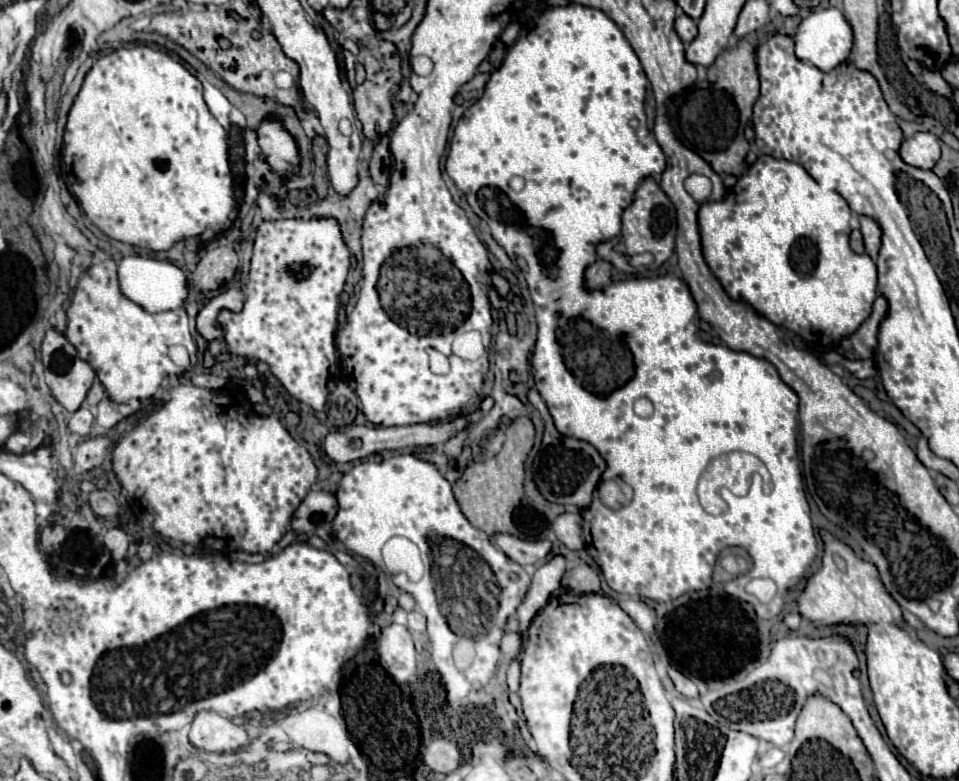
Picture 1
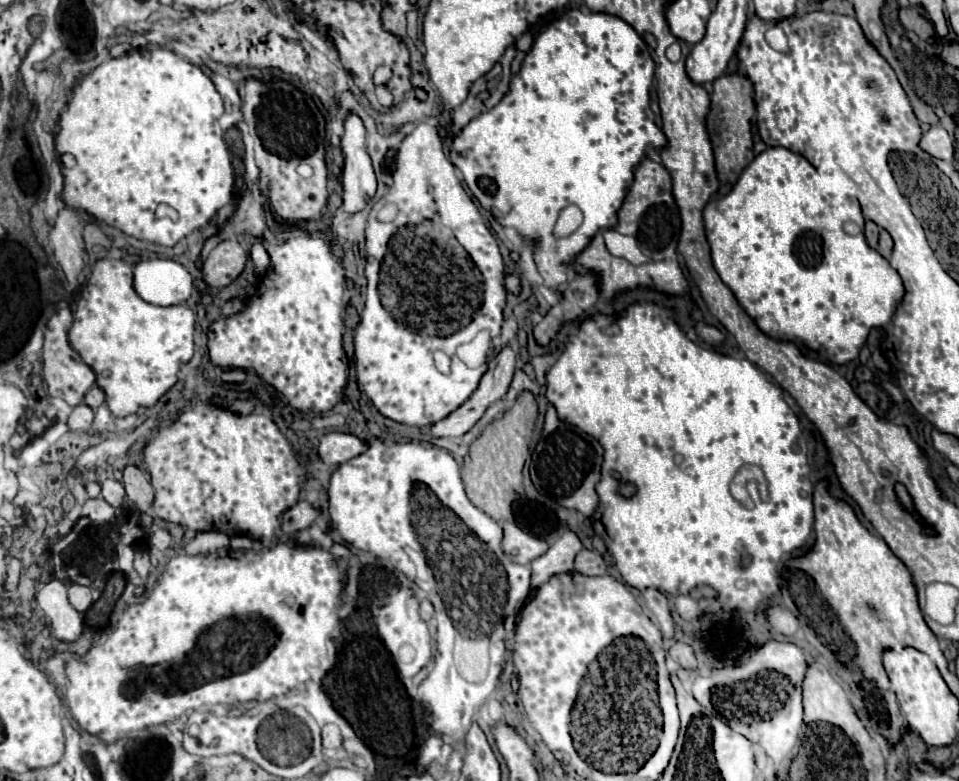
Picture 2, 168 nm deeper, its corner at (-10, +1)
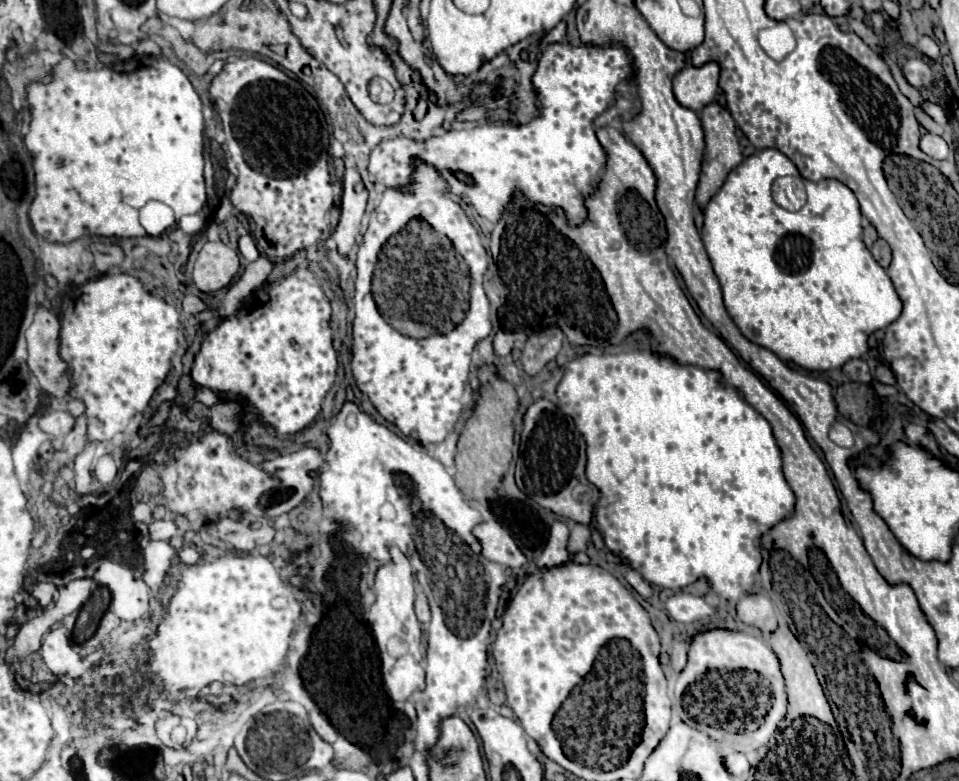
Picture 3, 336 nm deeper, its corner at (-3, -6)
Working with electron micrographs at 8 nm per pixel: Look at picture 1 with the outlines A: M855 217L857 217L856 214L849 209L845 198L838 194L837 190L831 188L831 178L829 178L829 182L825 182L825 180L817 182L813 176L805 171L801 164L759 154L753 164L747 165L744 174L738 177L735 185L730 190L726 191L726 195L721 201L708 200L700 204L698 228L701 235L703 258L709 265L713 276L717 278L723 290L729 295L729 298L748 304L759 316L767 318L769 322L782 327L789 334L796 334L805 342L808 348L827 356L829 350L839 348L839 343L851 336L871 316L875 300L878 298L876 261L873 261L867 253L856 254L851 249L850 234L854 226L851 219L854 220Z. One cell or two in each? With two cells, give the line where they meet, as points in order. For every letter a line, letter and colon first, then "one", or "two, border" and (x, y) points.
A: one

